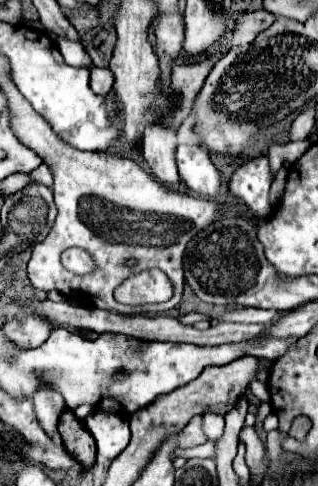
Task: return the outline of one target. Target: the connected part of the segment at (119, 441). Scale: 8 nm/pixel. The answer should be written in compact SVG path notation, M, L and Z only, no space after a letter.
M92 412L88 414L84 424L96 440L98 454L104 458L114 460L130 442L130 428L124 416Z

